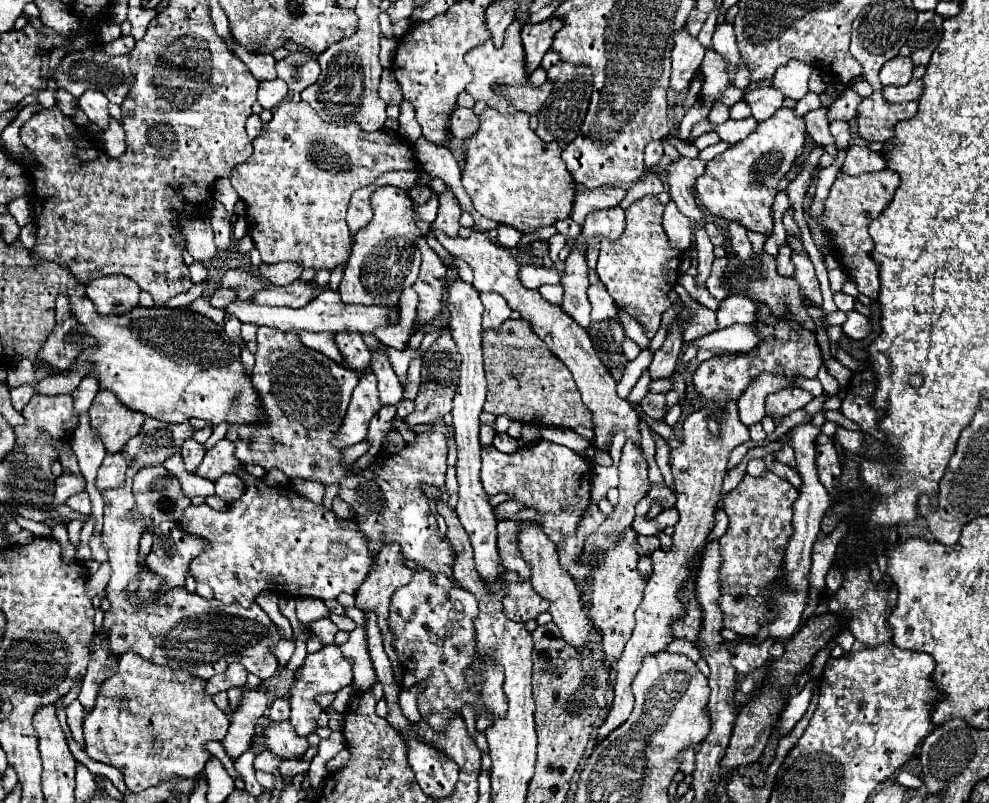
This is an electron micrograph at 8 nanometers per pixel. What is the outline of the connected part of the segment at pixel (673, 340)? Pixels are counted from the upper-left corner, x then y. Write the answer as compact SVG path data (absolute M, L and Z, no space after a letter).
M673 321L669 325L669 333L667 333L667 339L665 339L663 347L655 351L655 357L649 365L651 379L663 379L663 377L673 375L673 371L677 367L679 353L681 353L681 345L683 345L683 337L681 337L677 321Z

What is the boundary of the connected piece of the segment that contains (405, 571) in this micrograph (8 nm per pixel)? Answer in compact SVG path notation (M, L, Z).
M383 545L383 549L375 555L373 559L373 569L371 573L367 575L367 579L363 581L363 585L357 589L355 597L357 597L357 607L363 611L363 613L375 613L377 615L377 623L379 623L379 629L383 631L383 645L385 645L385 651L387 655L393 659L393 671L395 671L395 681L399 683L399 687L403 687L403 667L397 659L397 653L393 649L393 635L391 635L391 629L387 627L387 615L389 615L389 603L391 603L391 595L395 595L395 591L403 585L407 585L411 581L411 575L413 575L413 569L405 567L403 565L403 555L399 553L399 547L397 545Z

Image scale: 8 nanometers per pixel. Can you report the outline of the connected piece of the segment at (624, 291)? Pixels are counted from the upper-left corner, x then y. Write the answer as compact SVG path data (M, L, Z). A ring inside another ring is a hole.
M647 195L635 201L627 211L627 227L615 243L601 243L597 275L607 287L609 295L615 299L617 307L625 309L649 337L653 337L661 325L661 315L671 307L667 293L673 289L679 277L681 255L669 247L667 235L663 231L663 205L657 197Z

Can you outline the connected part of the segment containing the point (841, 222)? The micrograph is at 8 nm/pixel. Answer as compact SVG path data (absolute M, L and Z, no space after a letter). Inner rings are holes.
M883 169L875 173L881 173L881 177L871 173L863 173L859 177L839 175L829 191L829 197L825 199L825 213L823 213L825 225L839 237L835 243L837 259L845 267L847 275L857 283L859 291L871 299L877 299L879 293L879 269L871 259L873 239L867 227L887 207L887 203L893 199L895 189L899 187L899 175L895 171Z

